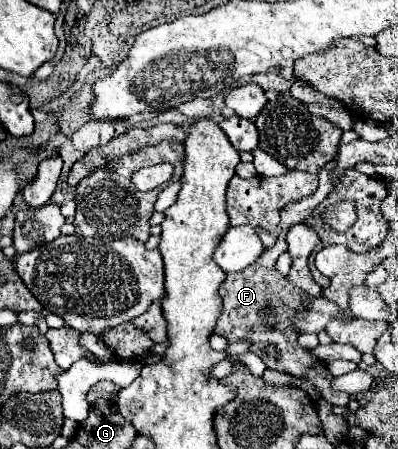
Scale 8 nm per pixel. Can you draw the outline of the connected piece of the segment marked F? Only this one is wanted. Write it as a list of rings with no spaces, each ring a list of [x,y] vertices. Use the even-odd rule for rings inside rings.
[[[334,160],[332,164],[328,164],[328,166],[324,166],[324,170],[320,172],[320,186],[318,186],[318,192],[316,192],[314,196],[302,198],[300,202],[294,202],[292,206],[282,208],[282,212],[280,212],[280,216],[282,216],[282,220],[280,220],[282,232],[280,232],[276,244],[274,244],[272,248],[264,250],[264,254],[260,256],[260,260],[254,262],[252,266],[248,266],[246,270],[226,274],[226,280],[224,280],[222,286],[220,286],[223,308],[217,320],[214,333],[228,338],[230,344],[240,340],[250,341],[252,344],[251,351],[254,352],[254,354],[258,354],[258,356],[268,364],[268,368],[280,370],[280,372],[288,372],[288,374],[292,374],[292,376],[296,376],[296,378],[304,378],[304,380],[312,382],[312,384],[320,390],[322,398],[326,398],[330,404],[334,404],[334,406],[346,406],[348,400],[350,400],[350,396],[348,396],[348,394],[336,394],[336,392],[330,388],[332,376],[330,376],[328,368],[324,366],[324,362],[320,362],[318,358],[310,356],[308,350],[300,348],[298,342],[296,342],[300,332],[296,332],[296,330],[293,329],[294,314],[306,308],[306,305],[311,300],[310,296],[304,294],[304,292],[300,292],[294,284],[290,284],[290,282],[288,282],[280,272],[276,272],[276,268],[274,268],[278,256],[280,256],[282,252],[288,250],[288,244],[286,244],[286,232],[288,232],[288,228],[290,228],[292,224],[300,222],[300,220],[306,220],[306,218],[314,212],[314,208],[330,194],[330,190],[332,190],[330,170],[332,170],[334,166],[336,166],[336,160]],[[266,307],[275,308],[277,324],[274,328],[266,328],[266,326],[262,324],[262,316],[264,316],[264,309]],[[266,346],[274,346],[276,352],[278,352],[280,356],[278,356],[278,358],[266,356],[266,350],[264,350]]]

